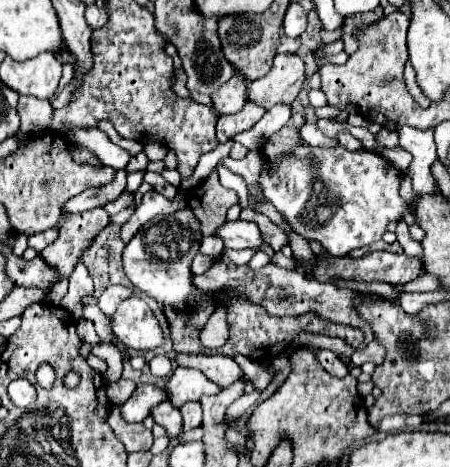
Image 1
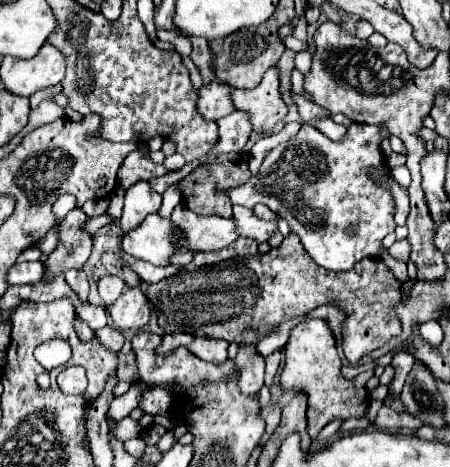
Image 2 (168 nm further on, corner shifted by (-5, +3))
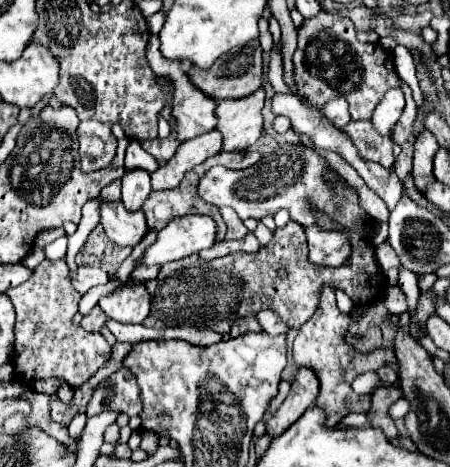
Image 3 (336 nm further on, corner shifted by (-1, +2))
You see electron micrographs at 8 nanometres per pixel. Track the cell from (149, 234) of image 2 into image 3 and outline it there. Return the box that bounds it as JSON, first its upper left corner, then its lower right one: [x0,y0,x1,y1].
[101,202,149,246]

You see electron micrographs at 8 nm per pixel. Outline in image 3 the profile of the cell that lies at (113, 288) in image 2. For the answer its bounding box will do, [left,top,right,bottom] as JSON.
[71,268,109,294]

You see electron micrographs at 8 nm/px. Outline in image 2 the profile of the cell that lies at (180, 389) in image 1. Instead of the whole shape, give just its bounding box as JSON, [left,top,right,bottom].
[107,385,139,421]

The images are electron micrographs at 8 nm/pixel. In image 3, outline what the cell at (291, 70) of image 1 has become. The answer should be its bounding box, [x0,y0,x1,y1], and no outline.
[217,88,265,152]

